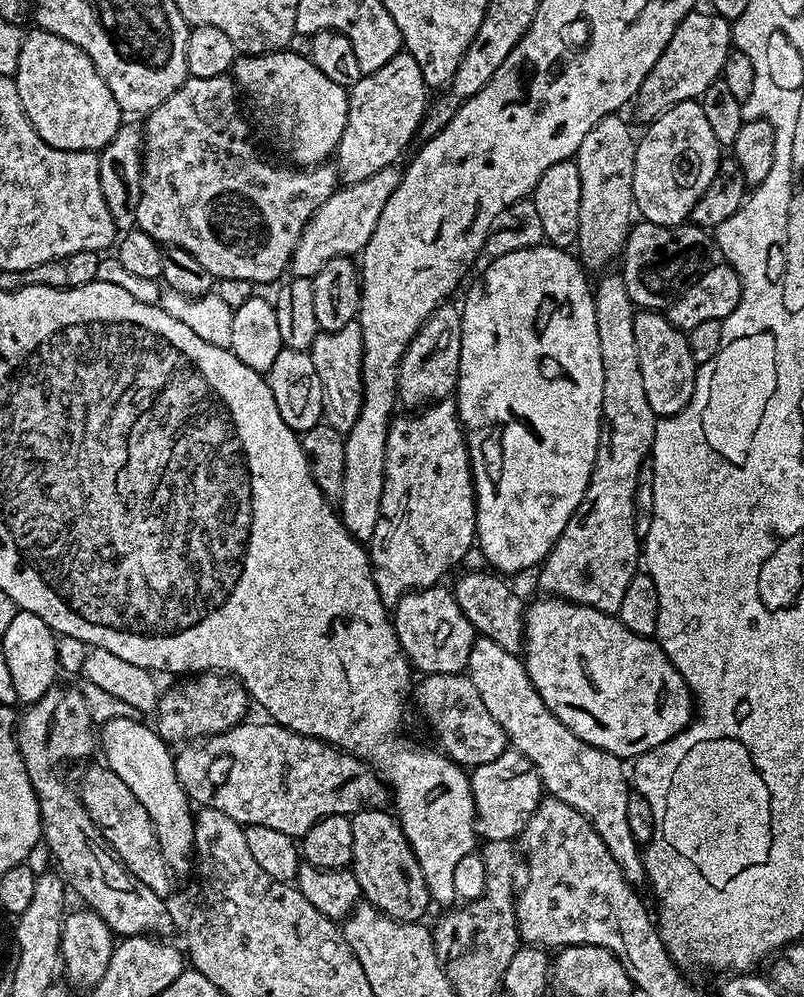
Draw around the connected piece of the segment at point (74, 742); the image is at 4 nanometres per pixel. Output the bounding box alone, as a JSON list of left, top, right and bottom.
[14,686,172,938]

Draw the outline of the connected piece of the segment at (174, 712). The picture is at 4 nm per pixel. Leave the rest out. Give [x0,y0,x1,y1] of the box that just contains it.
[154,671,250,746]

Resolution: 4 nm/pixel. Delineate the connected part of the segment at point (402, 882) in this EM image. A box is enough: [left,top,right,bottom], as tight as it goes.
[350,810,430,921]

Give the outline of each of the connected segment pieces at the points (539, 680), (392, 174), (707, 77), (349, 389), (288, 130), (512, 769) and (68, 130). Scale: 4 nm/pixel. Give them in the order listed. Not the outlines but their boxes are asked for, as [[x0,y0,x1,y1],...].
[[522,598,694,758],[291,166,401,278],[634,10,734,122],[310,319,364,434],[231,50,349,166],[470,750,545,841],[14,31,122,153]]

